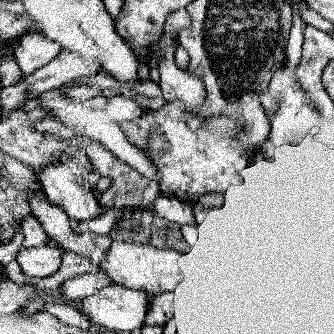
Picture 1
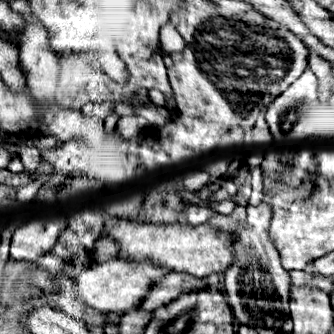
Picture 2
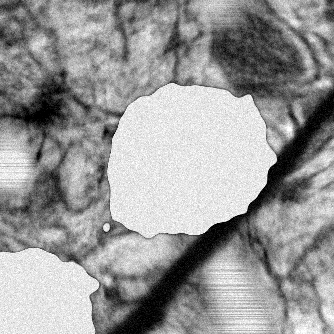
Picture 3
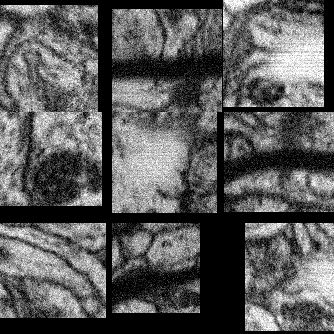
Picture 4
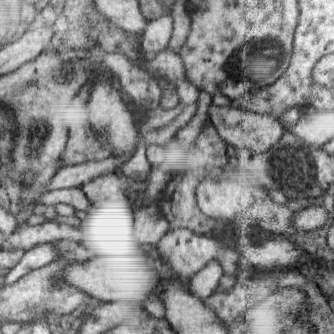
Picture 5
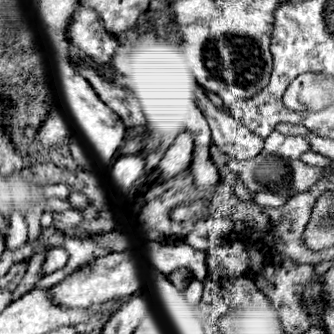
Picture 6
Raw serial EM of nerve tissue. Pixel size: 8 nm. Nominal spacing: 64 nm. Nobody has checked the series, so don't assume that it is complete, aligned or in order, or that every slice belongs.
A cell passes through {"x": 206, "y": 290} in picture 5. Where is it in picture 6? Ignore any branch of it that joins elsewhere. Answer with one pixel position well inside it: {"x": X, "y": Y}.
{"x": 179, "y": 278}

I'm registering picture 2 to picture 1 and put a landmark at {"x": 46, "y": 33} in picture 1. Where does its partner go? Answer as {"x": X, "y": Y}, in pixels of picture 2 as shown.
{"x": 48, "y": 48}

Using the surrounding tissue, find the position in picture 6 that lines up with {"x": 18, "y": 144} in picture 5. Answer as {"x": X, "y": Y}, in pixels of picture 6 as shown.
{"x": 29, "y": 123}

